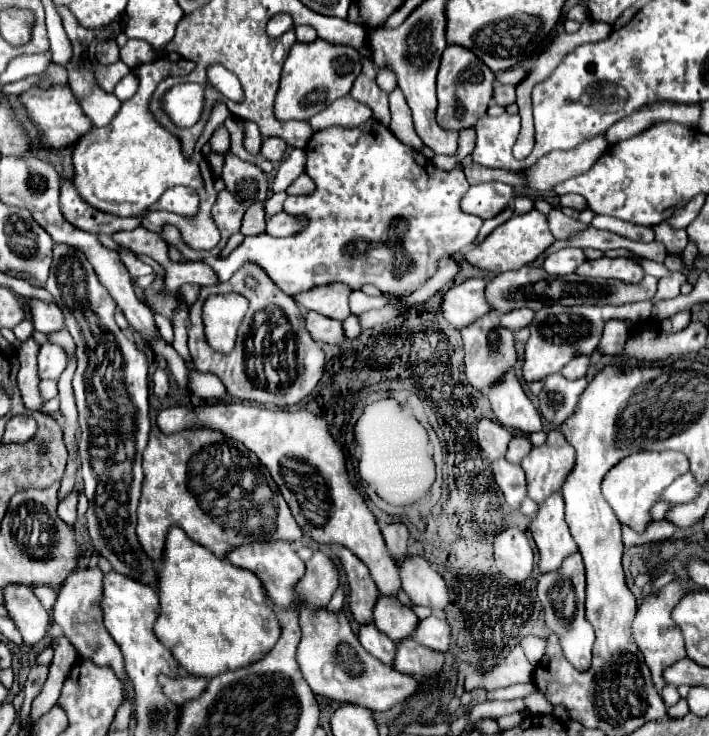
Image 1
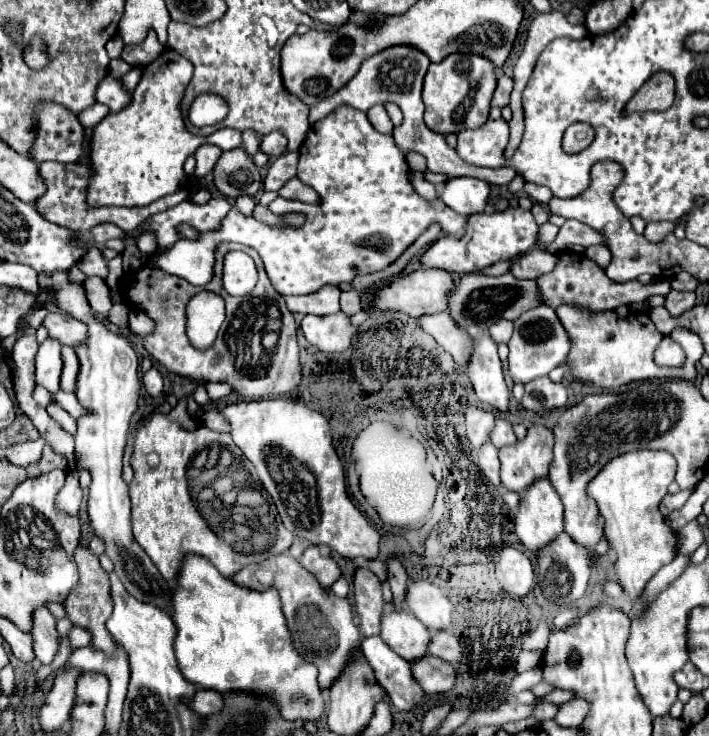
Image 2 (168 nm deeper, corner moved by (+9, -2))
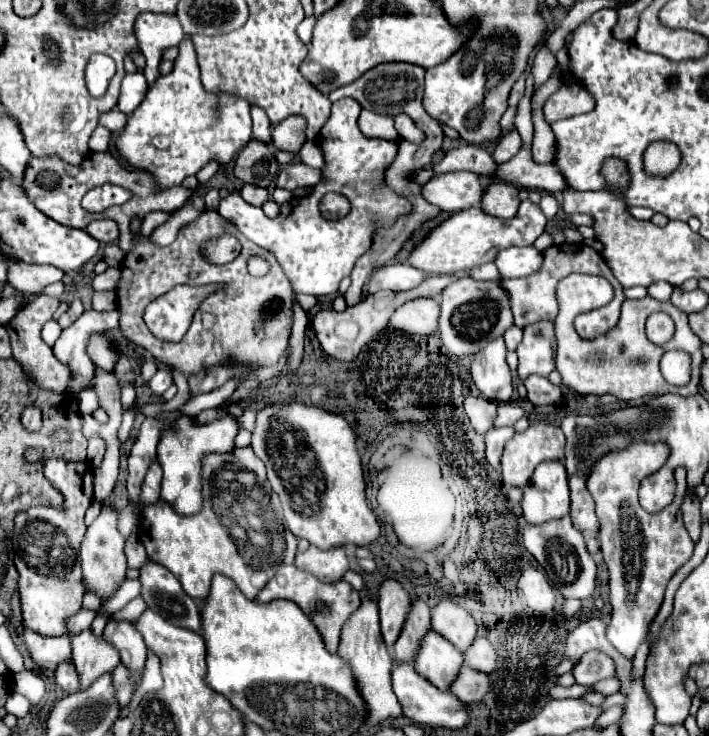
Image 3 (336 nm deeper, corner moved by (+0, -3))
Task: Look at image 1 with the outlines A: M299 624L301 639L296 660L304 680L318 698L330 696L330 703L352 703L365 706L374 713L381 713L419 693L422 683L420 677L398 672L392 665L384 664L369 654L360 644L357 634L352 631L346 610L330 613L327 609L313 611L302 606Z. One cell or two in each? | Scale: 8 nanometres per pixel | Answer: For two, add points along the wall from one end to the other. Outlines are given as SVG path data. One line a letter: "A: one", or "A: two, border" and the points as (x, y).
A: one

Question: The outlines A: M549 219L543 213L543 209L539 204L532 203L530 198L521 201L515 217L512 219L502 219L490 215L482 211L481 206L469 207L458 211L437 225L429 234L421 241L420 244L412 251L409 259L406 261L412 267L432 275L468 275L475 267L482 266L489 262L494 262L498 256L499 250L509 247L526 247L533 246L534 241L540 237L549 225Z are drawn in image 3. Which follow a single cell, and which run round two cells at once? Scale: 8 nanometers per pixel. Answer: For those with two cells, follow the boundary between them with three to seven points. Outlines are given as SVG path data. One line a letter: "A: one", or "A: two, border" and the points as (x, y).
A: one

